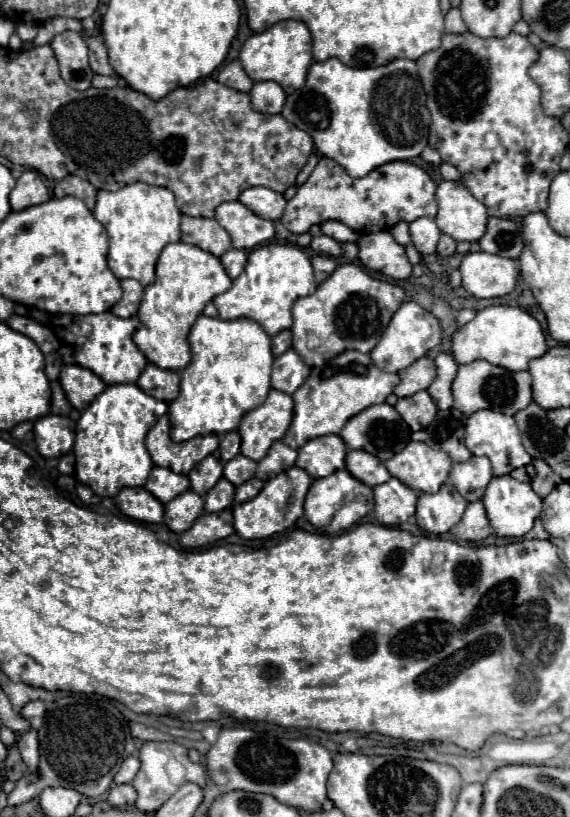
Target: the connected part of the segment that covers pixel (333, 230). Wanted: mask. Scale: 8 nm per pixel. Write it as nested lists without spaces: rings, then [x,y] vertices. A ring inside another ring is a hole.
[[[328,220],[328,222],[322,222],[322,232],[330,238],[336,238],[338,242],[358,242],[360,234],[354,232],[352,228],[348,228],[346,224],[342,222],[336,222],[336,220]]]

